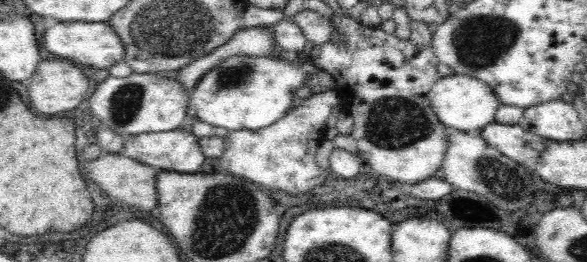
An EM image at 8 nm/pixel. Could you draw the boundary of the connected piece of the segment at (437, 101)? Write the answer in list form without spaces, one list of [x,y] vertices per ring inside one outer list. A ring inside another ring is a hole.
[[[467,75],[442,76],[429,91],[429,106],[444,127],[459,132],[478,133],[486,125],[495,122],[495,113],[501,103],[494,91],[484,82]]]

